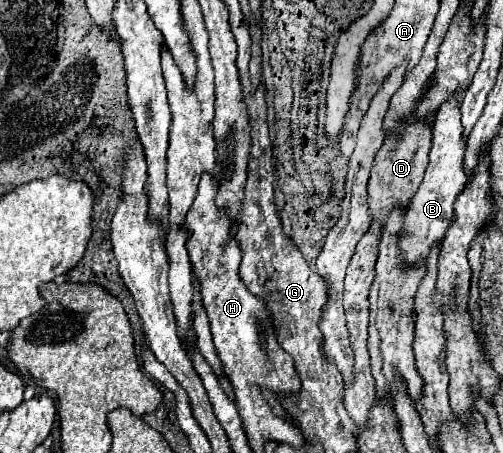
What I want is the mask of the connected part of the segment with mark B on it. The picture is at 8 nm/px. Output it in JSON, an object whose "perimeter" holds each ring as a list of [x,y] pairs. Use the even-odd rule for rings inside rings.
{"perimeter":[[[450,96],[446,104],[438,108],[436,120],[432,124],[432,150],[430,150],[430,162],[424,172],[424,180],[418,186],[418,192],[414,194],[410,208],[406,212],[404,222],[404,234],[400,238],[400,252],[406,260],[406,264],[416,264],[418,260],[426,260],[430,254],[430,248],[442,240],[446,234],[446,228],[454,222],[454,200],[458,192],[462,192],[464,184],[468,182],[468,176],[464,172],[464,150],[466,140],[460,124],[460,104],[462,96]]]}

